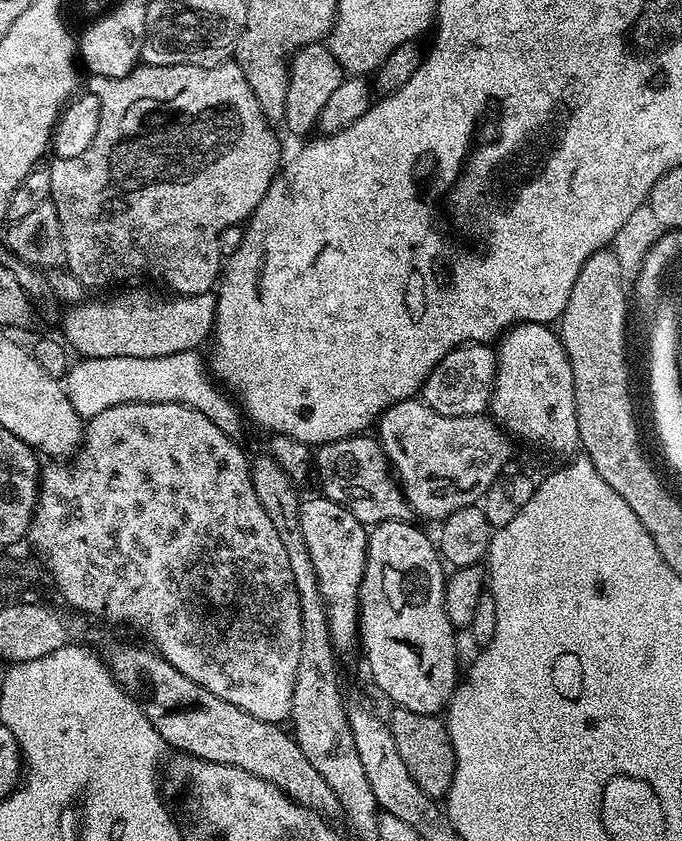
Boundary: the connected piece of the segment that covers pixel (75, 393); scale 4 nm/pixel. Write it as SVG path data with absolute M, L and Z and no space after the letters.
M192 349L183 351L181 354L163 355L161 358L96 358L88 357L75 361L70 367L68 375L64 378L65 392L70 398L74 410L81 419L89 420L96 417L103 410L111 406L124 404L184 404L198 411L214 422L228 438L240 442L243 441L244 418L241 409L230 399L211 378L209 371L200 356L200 352Z

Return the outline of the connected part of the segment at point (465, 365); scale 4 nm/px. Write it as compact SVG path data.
M463 344L450 350L432 373L424 379L422 399L438 414L479 416L489 411L492 387L496 381L496 354L488 344Z

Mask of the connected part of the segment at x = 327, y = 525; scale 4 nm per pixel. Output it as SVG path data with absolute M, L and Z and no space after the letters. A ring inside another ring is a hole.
M319 494L313 495L313 500L305 499L300 506L300 529L302 538L306 538L306 550L310 550L310 562L314 564L314 574L318 574L318 590L328 607L328 630L332 635L332 643L337 649L355 645L358 640L358 625L360 623L360 587L366 570L368 557L369 529L350 510L346 510L338 502L328 500Z

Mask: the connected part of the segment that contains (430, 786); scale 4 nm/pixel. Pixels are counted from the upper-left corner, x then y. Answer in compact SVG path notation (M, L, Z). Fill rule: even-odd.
M397 707L391 711L386 716L387 727L394 738L394 746L398 746L402 762L406 762L406 770L410 770L410 778L414 778L418 790L422 790L432 800L443 801L454 782L456 769L456 755L447 723L436 714L418 714L414 710Z

